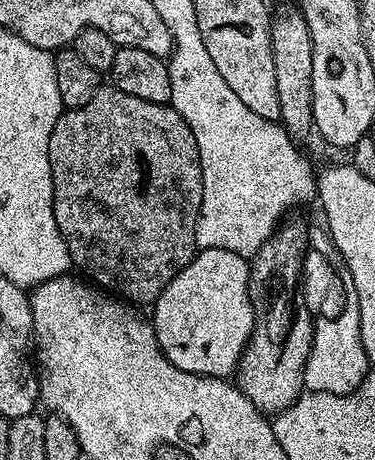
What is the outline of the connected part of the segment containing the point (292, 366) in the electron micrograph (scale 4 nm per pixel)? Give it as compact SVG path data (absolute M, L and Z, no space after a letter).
M287 225L276 228L271 237L256 251L249 261L249 283L247 284L247 297L251 300L251 306L255 308L255 326L251 336L247 338L247 345L239 354L237 366L237 388L259 408L264 415L278 415L304 392L303 372L307 362L308 350L287 349L287 340L291 337L291 304L297 301L297 290L301 285L303 272L303 259L305 244L303 245L303 233L295 225Z

